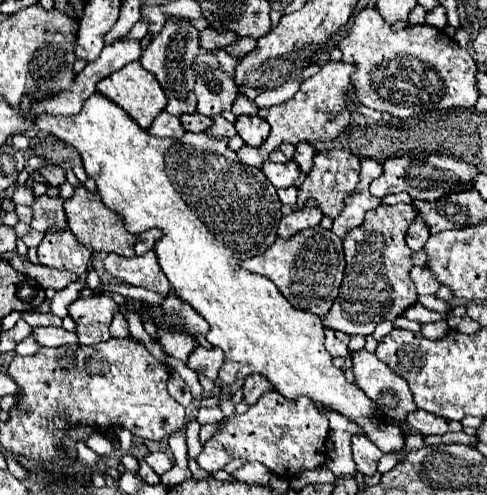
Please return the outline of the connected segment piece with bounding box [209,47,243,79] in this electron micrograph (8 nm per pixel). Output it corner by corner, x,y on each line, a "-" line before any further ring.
221,47
221,49
211,49
209,51
211,55
215,55
217,57
217,61
219,61
219,65
221,65
221,69
231,77
231,79
235,79
235,67
237,67
237,63
243,59
241,55
233,55
233,53
229,53
227,51
227,47

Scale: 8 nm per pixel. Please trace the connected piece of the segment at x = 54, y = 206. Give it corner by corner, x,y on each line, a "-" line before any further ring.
41,195
33,201
33,221
31,227
41,233
49,233
53,229
61,231
67,227
67,217
63,211
63,199
61,197
49,197

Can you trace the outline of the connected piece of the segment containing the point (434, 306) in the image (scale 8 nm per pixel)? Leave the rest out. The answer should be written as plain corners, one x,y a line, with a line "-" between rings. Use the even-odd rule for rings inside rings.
435,295
431,296
418,296
417,301
423,305
423,307
427,307
427,309
431,309
431,311
451,311
451,305
447,303
447,301
443,301
443,299
439,299
439,297
435,297

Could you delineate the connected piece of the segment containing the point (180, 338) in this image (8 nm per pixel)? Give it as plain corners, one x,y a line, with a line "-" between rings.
159,329
159,343
165,349
165,353
181,359
185,363
189,351
193,351
193,345
197,345
195,339
189,339
185,333
173,333
173,331
161,331

